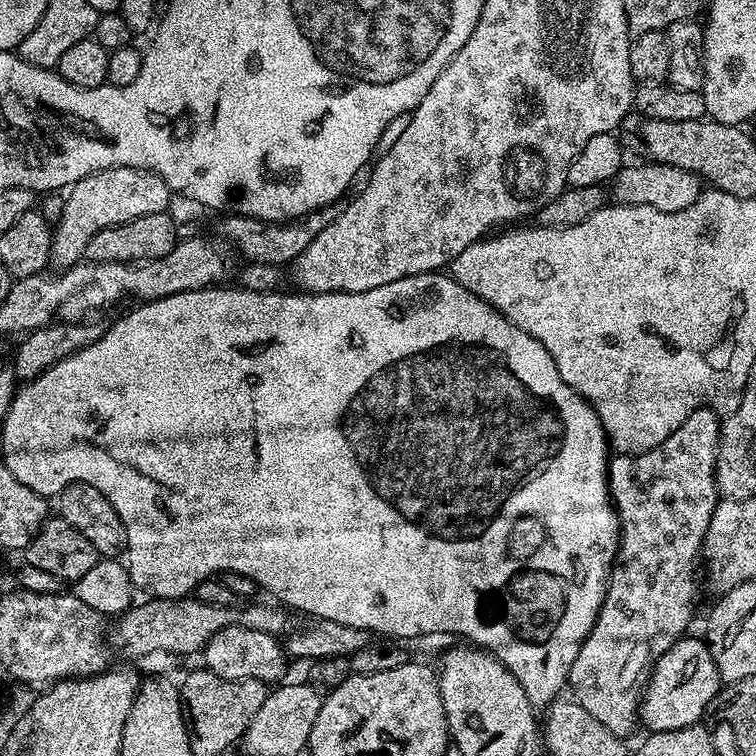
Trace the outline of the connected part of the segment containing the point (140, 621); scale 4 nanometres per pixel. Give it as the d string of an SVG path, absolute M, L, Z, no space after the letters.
M148 598L145 601L145 604L137 603L123 613L113 623L117 623L113 628L111 625L110 644L115 651L117 648L128 656L148 656L151 652L169 652L172 656L192 656L195 652L196 655L203 653L204 647L210 642L210 638L214 638L214 634L218 634L218 630L226 630L235 624L250 630L262 630L275 637L279 637L289 627L287 616L289 613L272 602L267 602L268 604L248 602L245 603L248 604L245 608L240 608L241 606L227 608L195 598L182 600Z

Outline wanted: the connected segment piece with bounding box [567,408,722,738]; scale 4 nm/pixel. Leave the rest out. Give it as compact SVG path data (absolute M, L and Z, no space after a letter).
M699 408L694 410L694 414L690 414L690 418L686 418L686 422L682 422L682 426L678 426L678 430L674 430L674 434L670 434L670 438L666 438L666 442L654 446L654 450L646 450L637 456L616 454L609 459L608 494L612 497L612 506L616 509L617 519L620 520L620 546L616 549L612 576L608 580L608 589L604 595L600 613L590 634L580 644L578 658L574 658L574 666L570 666L567 687L570 689L571 699L580 703L591 717L602 722L602 726L606 726L606 729L616 736L628 738L628 735L638 728L638 709L642 696L639 691L635 692L635 688L639 684L641 687L647 681L656 660L662 658L662 654L666 654L666 650L670 650L670 646L674 646L674 642L682 639L685 633L691 629L688 627L691 626L692 615L696 612L696 564L698 568L702 560L706 530L710 526L710 518L716 509L716 455L720 445L721 423L721 417L711 408Z

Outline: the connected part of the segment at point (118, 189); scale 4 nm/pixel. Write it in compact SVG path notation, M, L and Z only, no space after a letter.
M104 168L78 181L67 196L68 200L63 201L62 218L55 221L52 233L51 263L57 264L55 267L60 270L81 263L90 238L103 228L113 228L146 214L168 212L168 203L174 200L174 194L158 174L141 168Z

